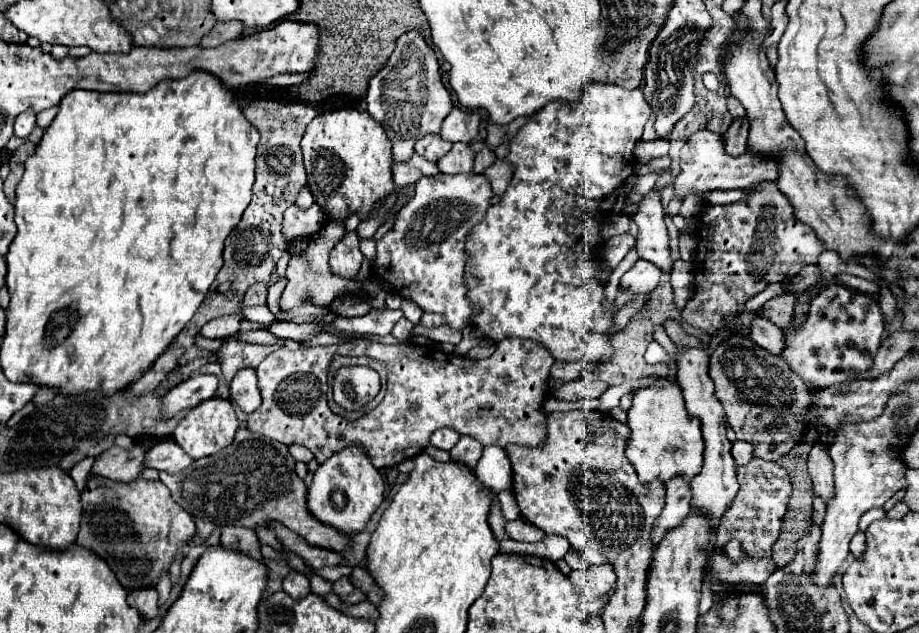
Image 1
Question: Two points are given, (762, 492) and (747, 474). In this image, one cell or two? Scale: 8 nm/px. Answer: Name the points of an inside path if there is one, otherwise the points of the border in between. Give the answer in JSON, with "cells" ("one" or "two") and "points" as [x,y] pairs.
{"cells":"one","points":[[755,486]]}

